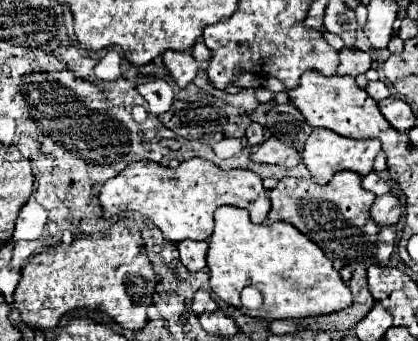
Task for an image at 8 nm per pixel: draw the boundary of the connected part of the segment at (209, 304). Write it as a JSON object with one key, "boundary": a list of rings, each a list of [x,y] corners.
{"boundary":[[[199,290],[193,298],[193,312],[197,316],[201,316],[203,312],[215,312],[219,306],[211,300],[211,296],[205,292],[205,290]]]}

